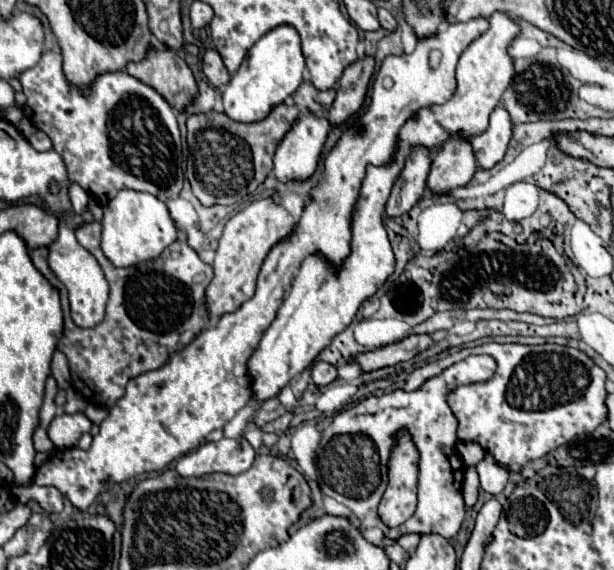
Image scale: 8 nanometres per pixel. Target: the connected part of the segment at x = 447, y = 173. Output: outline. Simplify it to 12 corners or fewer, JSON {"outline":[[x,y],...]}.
{"outline":[[468,141],[434,153],[426,191],[448,195],[476,173]]}

